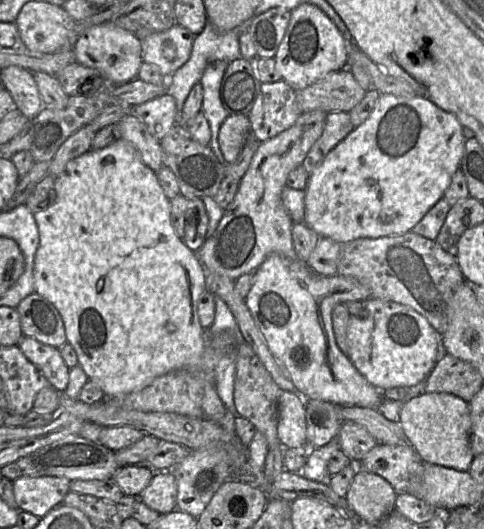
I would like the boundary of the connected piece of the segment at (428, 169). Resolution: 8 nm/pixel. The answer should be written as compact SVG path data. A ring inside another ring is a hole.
M381 94L368 119L331 150L309 176L304 190L304 223L320 237L339 244L410 232L443 198L452 177L461 168L465 142L458 118L436 106L429 98Z

